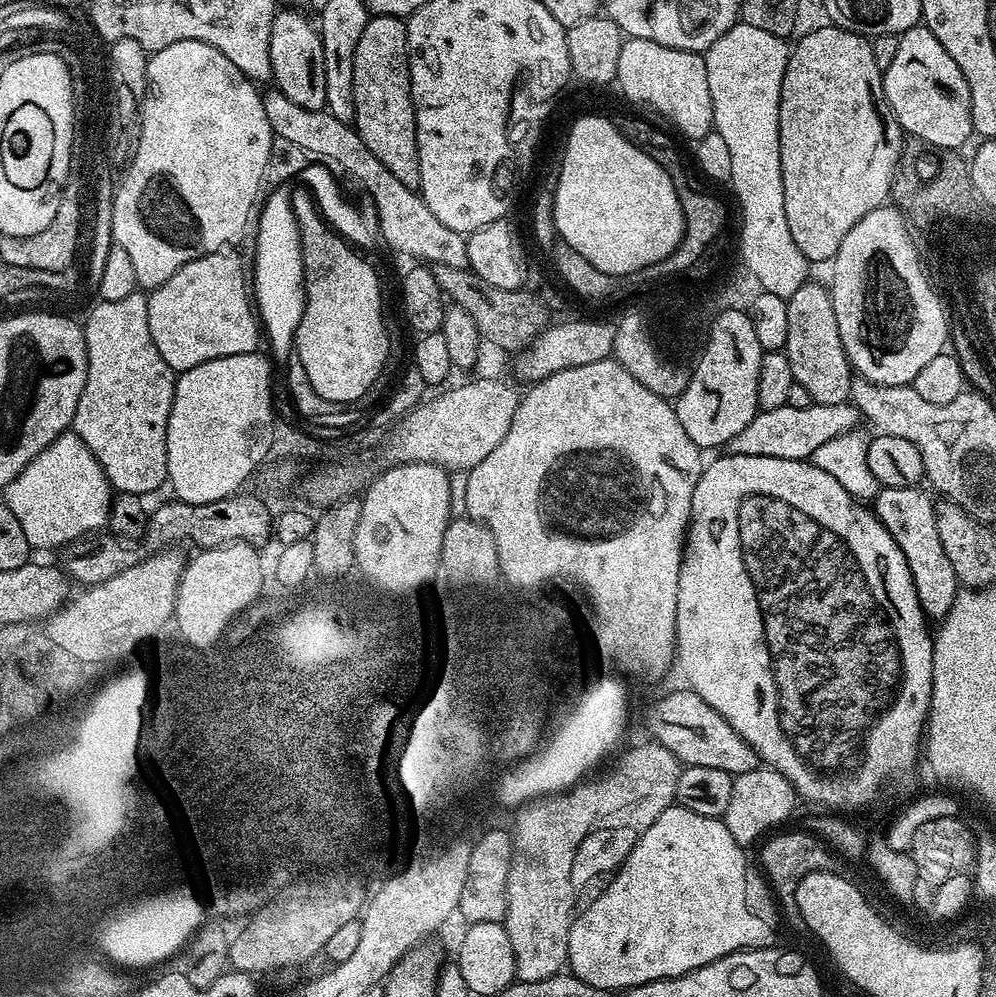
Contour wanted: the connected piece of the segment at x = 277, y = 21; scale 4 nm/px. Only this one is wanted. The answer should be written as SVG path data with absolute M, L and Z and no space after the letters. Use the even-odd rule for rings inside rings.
M277 11L270 30L270 66L275 87L294 106L321 111L326 105L326 66L319 31L300 12Z

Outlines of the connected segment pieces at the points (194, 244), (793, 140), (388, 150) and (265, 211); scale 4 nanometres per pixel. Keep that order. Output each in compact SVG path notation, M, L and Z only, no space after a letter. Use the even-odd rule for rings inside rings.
M193 40L174 42L174 46L166 46L162 50L151 53L148 57L146 82L148 84L144 88L142 103L138 108L138 123L143 127L142 143L131 153L127 161L128 169L125 170L121 180L119 177L118 187L112 198L112 238L115 244L122 246L122 250L126 250L130 258L130 266L134 266L137 285L141 289L151 290L162 286L162 282L166 282L166 278L170 278L178 269L186 266L186 262L194 262L194 258L202 258L227 249L239 241L242 230L246 230L246 213L251 208L257 207L274 137L270 122L266 118L264 97L258 91L257 85L247 80L242 70L238 70L238 66L234 66L234 62L226 58L226 54L214 50L214 46L206 42Z
M831 26L815 30L815 32L799 37L791 45L788 54L786 74L780 87L780 161L782 162L782 190L786 206L786 226L790 226L790 238L794 238L794 246L802 250L802 254L810 262L816 260L831 261L838 254L838 246L842 246L842 238L850 234L850 230L870 210L885 207L892 190L892 181L896 177L896 168L900 162L900 152L903 150L906 133L901 128L898 118L893 114L890 102L884 93L884 73L874 62L874 50L869 37L851 32L845 28Z
M369 15L366 30L362 30L362 38L358 38L358 50L354 50L354 106L354 127L362 142L370 146L370 154L374 154L402 186L419 189L415 104L408 69L408 25L403 19Z
M279 184L273 192L263 197L259 209L254 308L263 335L272 343L271 355L277 361L284 362L294 348L298 322L302 322L304 313L305 297L302 246L298 222L292 209L292 188L288 184Z

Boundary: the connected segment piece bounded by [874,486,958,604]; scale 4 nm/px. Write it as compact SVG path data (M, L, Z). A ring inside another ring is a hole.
M923 487L915 488L881 488L874 499L876 517L890 530L894 542L900 544L902 554L906 554L906 562L910 566L910 574L914 570L920 572L922 580L930 586L938 586L938 604L946 602L950 594L958 591L958 581L954 574L954 566L950 566L950 558L946 558L946 550L942 548L942 538L938 536L938 522L936 521L936 504L926 493ZM896 516L904 516L904 536L896 525Z

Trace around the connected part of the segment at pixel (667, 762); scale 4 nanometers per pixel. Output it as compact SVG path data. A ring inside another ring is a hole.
M655 742L647 743L636 744L629 752L620 752L608 764L613 763L605 772L600 770L595 773L596 780L585 778L559 795L535 799L515 813L516 828L511 829L512 861L508 875L508 908L502 923L506 934L510 936L510 946L514 946L516 974L521 981L545 980L557 975L567 965L568 935L577 911L576 899L579 898L580 891L587 884L594 883L603 872L611 873L619 868L630 850L634 850L638 838L642 838L642 834L646 834L646 830L654 826L658 814L673 807L682 765L674 753L666 750L666 746Z

